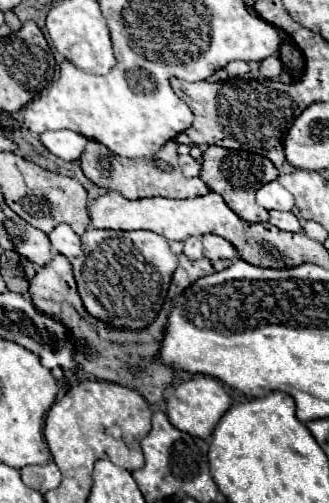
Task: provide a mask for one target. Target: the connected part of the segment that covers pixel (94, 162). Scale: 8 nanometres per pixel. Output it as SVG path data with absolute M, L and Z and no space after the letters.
M90 140L80 156L82 172L90 182L104 190L112 190L122 194L128 200L140 200L140 198L152 198L152 196L166 196L166 198L196 198L208 194L208 186L200 178L186 178L182 170L178 168L178 152L176 142L170 140L162 146L158 154L152 158L122 158L112 154L106 146Z

